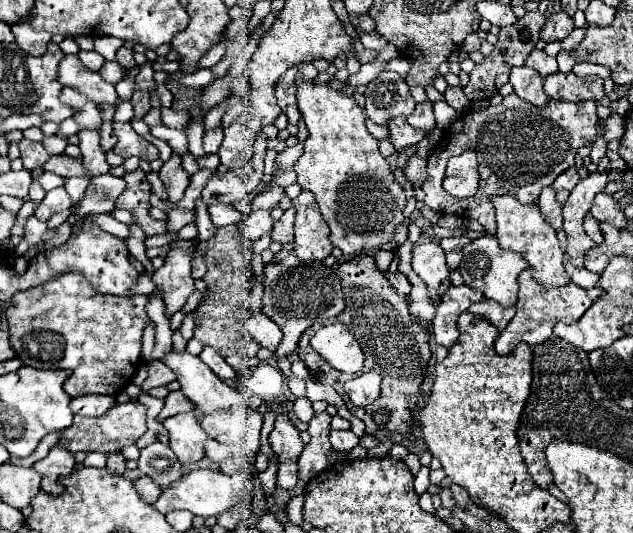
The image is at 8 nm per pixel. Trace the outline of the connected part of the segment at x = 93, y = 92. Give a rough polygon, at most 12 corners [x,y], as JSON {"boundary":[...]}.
{"boundary":[[77,55],[59,63],[59,83],[97,105],[117,105],[115,87]]}

